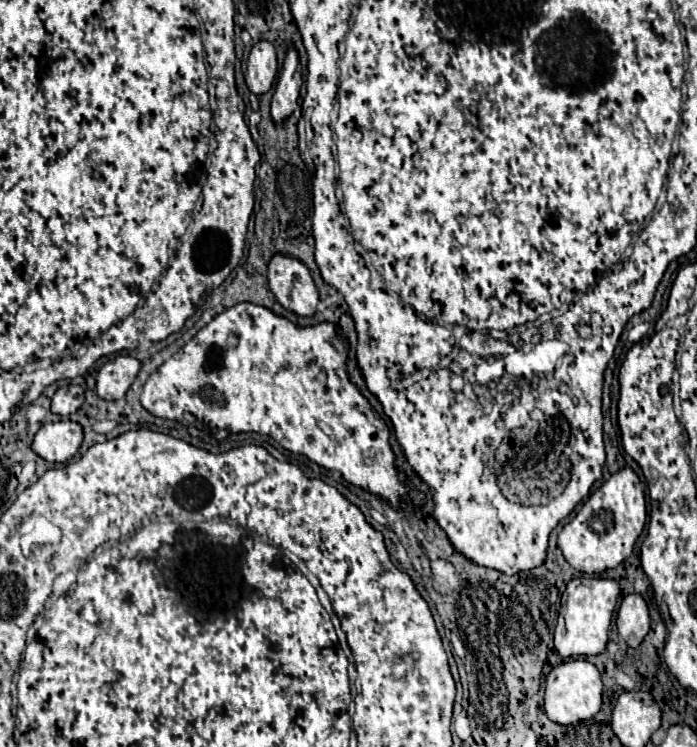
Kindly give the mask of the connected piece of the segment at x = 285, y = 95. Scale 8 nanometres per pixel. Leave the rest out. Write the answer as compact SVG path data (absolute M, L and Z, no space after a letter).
M289 51L285 57L283 71L279 75L273 101L271 101L271 119L281 125L287 117L293 115L299 99L299 89L301 89L301 67L295 51Z

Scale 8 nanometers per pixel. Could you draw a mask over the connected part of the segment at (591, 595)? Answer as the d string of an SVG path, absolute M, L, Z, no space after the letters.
M579 577L567 585L553 634L554 648L563 659L581 657L581 655L589 657L605 651L617 597L619 597L619 583L613 579Z

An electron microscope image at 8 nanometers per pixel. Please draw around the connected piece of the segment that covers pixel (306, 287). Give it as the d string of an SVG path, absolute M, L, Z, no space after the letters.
M275 255L267 277L271 293L287 311L303 317L311 317L317 311L319 291L309 269L299 259Z

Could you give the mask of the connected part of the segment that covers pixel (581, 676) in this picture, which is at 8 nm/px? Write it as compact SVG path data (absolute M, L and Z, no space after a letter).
M571 659L551 669L545 679L545 713L551 721L559 725L575 725L579 721L587 721L595 717L601 709L601 677L595 665L579 659Z

